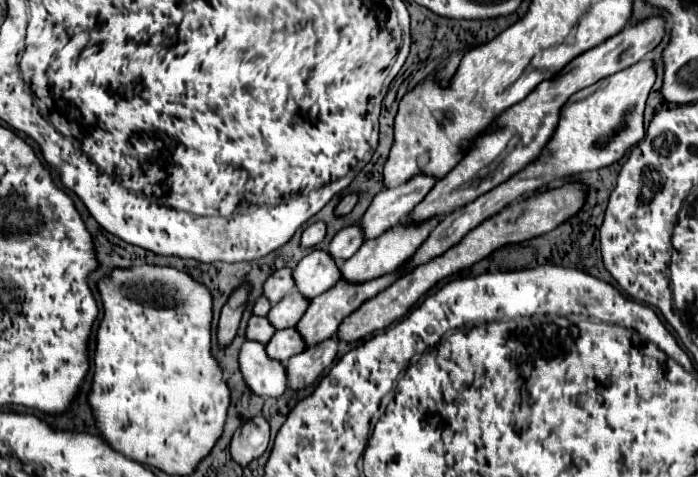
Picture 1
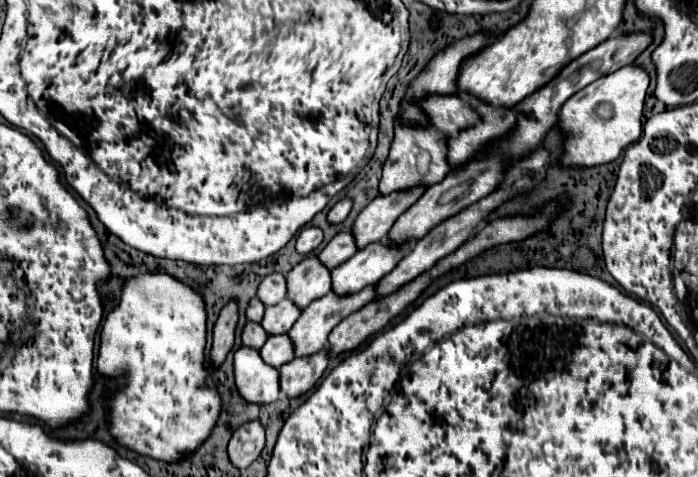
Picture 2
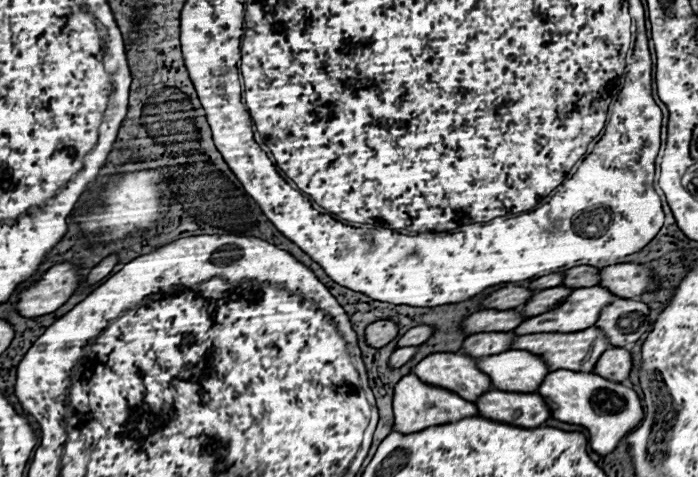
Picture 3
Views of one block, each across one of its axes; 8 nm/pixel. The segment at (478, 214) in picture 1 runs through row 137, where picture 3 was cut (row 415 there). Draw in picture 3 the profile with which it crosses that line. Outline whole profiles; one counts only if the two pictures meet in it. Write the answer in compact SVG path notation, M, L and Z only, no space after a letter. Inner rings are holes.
M554 370L544 378L538 388L538 394L544 396L556 420L584 426L590 432L592 450L600 456L612 454L618 448L620 440L628 436L644 418L642 402L632 388L618 382L610 382L594 372Z

